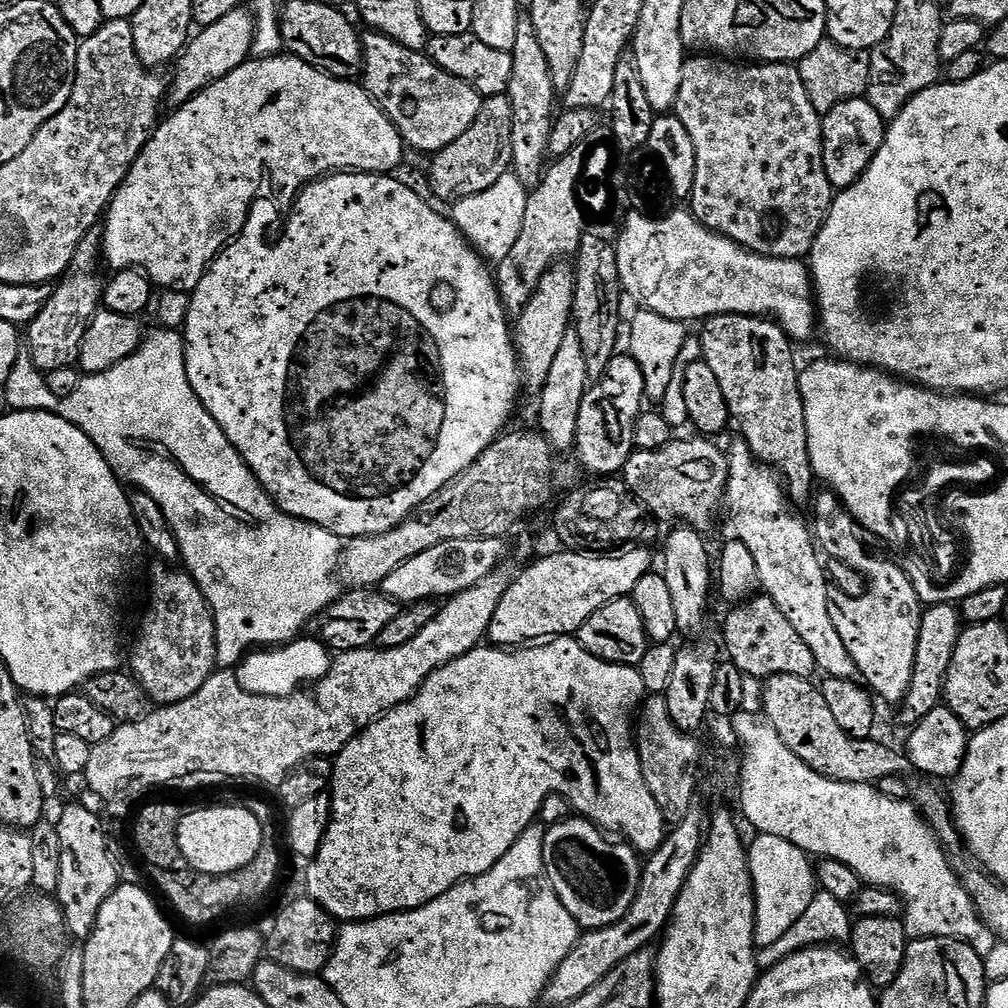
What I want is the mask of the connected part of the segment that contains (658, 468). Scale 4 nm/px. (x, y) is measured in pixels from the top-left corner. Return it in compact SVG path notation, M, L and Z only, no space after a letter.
M680 438L673 439L671 444L662 446L658 450L650 450L649 452L641 452L639 450L633 451L632 457L626 462L624 471L622 473L622 479L624 485L628 487L628 491L648 509L649 513L657 521L663 522L663 520L676 520L677 525L687 526L697 530L708 530L708 527L716 520L716 515L721 515L722 505L724 504L724 491L726 490L726 482L728 481L728 457L726 455L725 449L723 447L719 448L719 443L713 442L708 438L695 438L696 440L680 440Z

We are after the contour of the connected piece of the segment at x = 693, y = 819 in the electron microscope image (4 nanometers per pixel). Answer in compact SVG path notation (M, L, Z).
M689 812L688 817L681 824L675 825L665 835L663 842L643 861L638 894L623 918L605 928L585 931L576 941L570 954L566 954L566 958L544 987L543 1003L563 1006L566 1002L574 1002L574 998L582 998L582 994L586 994L590 986L598 986L598 982L602 982L602 978L606 978L610 970L626 962L626 958L630 958L638 950L649 947L653 943L651 940L655 941L668 927L678 894L694 866L706 835L705 825L702 820L700 824L698 812Z

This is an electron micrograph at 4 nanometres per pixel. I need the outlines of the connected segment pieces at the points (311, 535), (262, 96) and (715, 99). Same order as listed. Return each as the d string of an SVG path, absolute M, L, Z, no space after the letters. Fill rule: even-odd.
M149 331L138 351L130 354L130 358L118 362L118 366L105 372L85 375L81 379L80 392L86 399L92 400L92 404L76 404L77 402L72 400L54 398L45 373L34 366L32 355L26 350L21 351L18 362L14 366L14 374L10 374L10 378L4 383L6 398L9 409L18 412L53 412L66 418L66 422L78 426L88 435L90 442L94 442L94 446L98 446L98 450L104 455L106 462L120 481L128 486L133 484L131 486L133 489L150 494L150 498L154 498L154 502L158 502L158 506L162 506L162 514L166 514L166 522L170 522L170 526L178 538L183 567L196 579L196 585L202 590L206 602L212 608L216 627L216 663L221 669L232 670L245 656L261 646L283 646L289 641L296 640L305 631L303 628L307 624L309 627L321 612L340 599L342 584L337 577L336 581L332 575L335 572L337 575L342 564L342 540L341 537L322 526L286 514L268 497L268 491L260 485L258 478L250 470L250 466L244 464L244 459L238 454L238 450L234 450L234 446L228 441L226 434L222 434L218 422L214 422L214 418L204 409L202 402L194 394L194 390L190 386L190 378L186 378L183 335L179 331L157 331Z
M291 54L249 58L245 64L238 66L238 70L226 74L226 78L214 82L209 88L190 98L190 102L175 109L171 115L168 121L165 119L153 131L152 137L148 139L148 145L142 149L140 157L133 162L120 189L112 196L112 203L109 204L102 220L102 256L112 270L134 268L143 272L152 280L153 285L161 289L172 289L187 294L191 294L198 286L198 282L202 282L202 278L208 275L211 266L208 260L211 260L212 253L216 252L220 244L225 245L228 236L232 236L236 229L240 228L240 224L243 224L245 208L248 208L249 200L266 188L269 183L268 176L276 180L274 184L277 189L283 189L284 198L289 198L297 195L306 185L313 184L315 180L338 172L395 173L397 171L395 168L403 162L404 152L406 153L406 145L394 122L390 122L390 118L376 105L372 95L363 86L350 80L334 78Z
M692 54L687 57L682 66L682 86L678 86L678 98L674 115L686 126L690 139L694 141L694 158L696 159L696 173L694 174L694 190L690 197L690 211L697 216L709 230L757 252L759 256L773 256L787 260L799 260L811 253L814 242L818 238L820 228L832 208L834 189L830 178L826 178L826 166L822 158L822 142L824 141L824 125L821 113L810 106L810 94L806 94L806 86L802 86L799 67L791 63L765 64L763 62L733 62L728 58L721 58L715 54ZM771 212L780 215L780 229L767 240L764 237L764 219Z

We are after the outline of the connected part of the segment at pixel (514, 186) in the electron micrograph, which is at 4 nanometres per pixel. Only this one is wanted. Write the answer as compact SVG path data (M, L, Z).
M510 170L502 174L502 178L498 178L490 190L482 190L482 194L470 194L470 198L455 201L451 205L450 219L485 261L499 262L506 258L506 254L510 254L514 242L518 242L518 234L522 234L528 194L529 189L518 182L516 173Z

